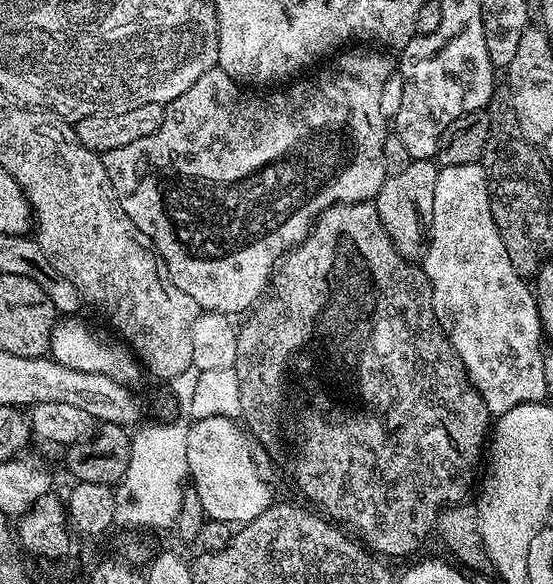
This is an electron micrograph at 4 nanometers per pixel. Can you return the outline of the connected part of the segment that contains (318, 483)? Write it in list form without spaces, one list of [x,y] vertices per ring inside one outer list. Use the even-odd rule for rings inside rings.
[[[374,203],[334,204],[315,219],[309,235],[303,239],[302,244],[296,244],[279,261],[273,276],[273,292],[274,288],[279,295],[279,308],[283,313],[280,316],[255,316],[237,332],[237,358],[234,370],[240,382],[242,419],[247,419],[246,427],[249,430],[251,427],[256,438],[263,443],[260,444],[262,451],[266,452],[276,465],[283,464],[284,470],[295,479],[296,486],[309,499],[316,500],[321,507],[328,508],[347,520],[352,520],[359,527],[364,540],[362,543],[372,553],[383,558],[405,556],[413,551],[425,536],[436,531],[440,512],[448,506],[466,501],[463,499],[466,498],[471,483],[474,480],[476,483],[477,473],[481,468],[481,457],[489,440],[489,425],[493,420],[481,394],[471,385],[471,379],[468,378],[449,338],[443,333],[443,327],[439,325],[427,273],[418,263],[397,254]],[[291,275],[299,276],[299,280],[291,284]]]

